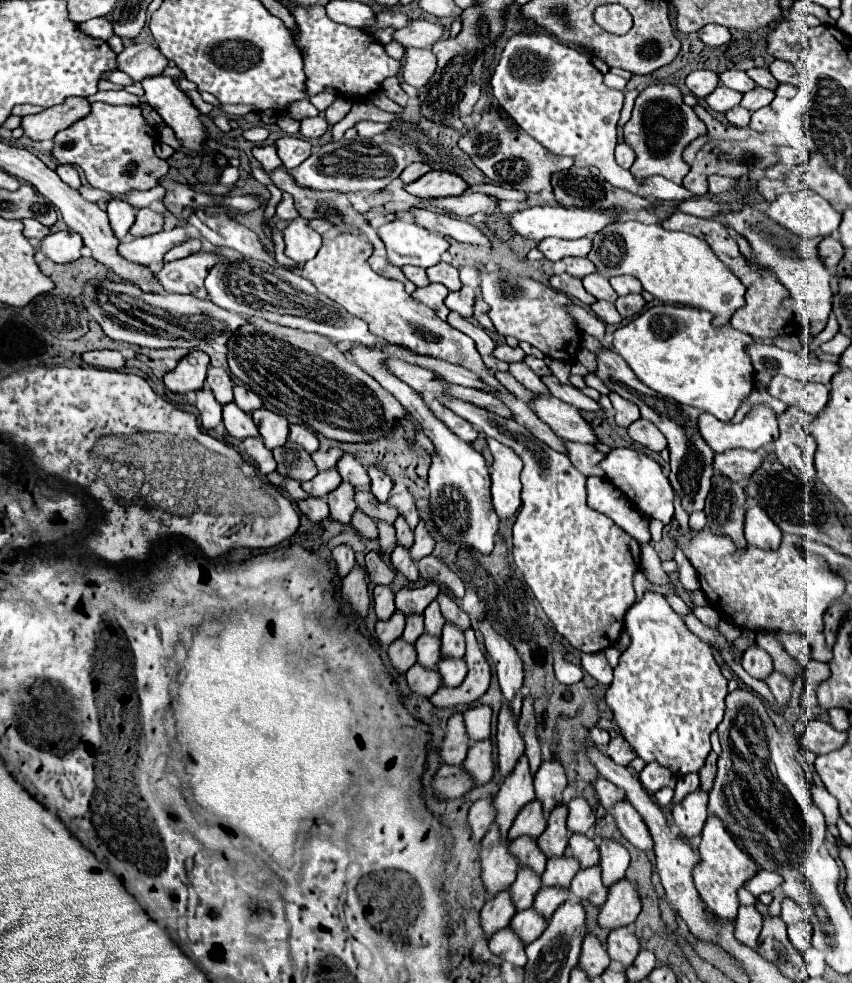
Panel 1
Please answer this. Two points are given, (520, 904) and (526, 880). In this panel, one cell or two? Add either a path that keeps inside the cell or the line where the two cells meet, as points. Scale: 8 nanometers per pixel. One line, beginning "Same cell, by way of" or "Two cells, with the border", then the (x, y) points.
Same cell, by way of (525, 900), (522, 888)

